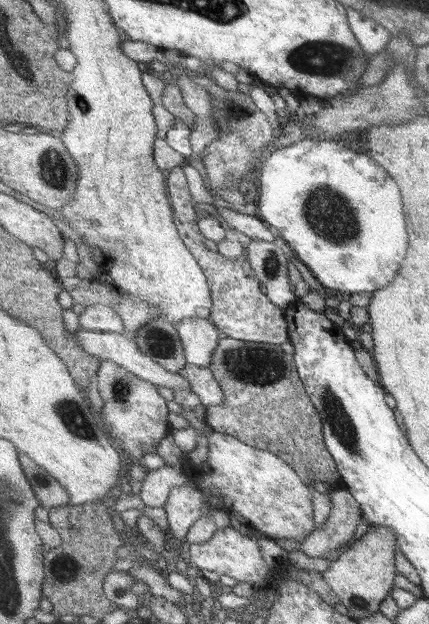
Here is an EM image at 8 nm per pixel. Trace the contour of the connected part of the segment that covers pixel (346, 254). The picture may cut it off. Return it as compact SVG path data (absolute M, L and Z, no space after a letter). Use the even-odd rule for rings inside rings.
M305 139L283 149L275 150L269 158L262 163L260 171L260 195L259 210L262 219L268 224L275 227L284 241L291 247L295 257L297 257L308 269L312 275L329 290L335 290L338 293L345 293L346 296L352 293L369 293L372 294L378 289L390 286L401 269L402 263L407 258L410 250L409 233L405 225L404 199L402 191L395 179L381 167L377 165L371 157L361 155L357 151L351 151L350 148L344 147L344 143L331 140Z

